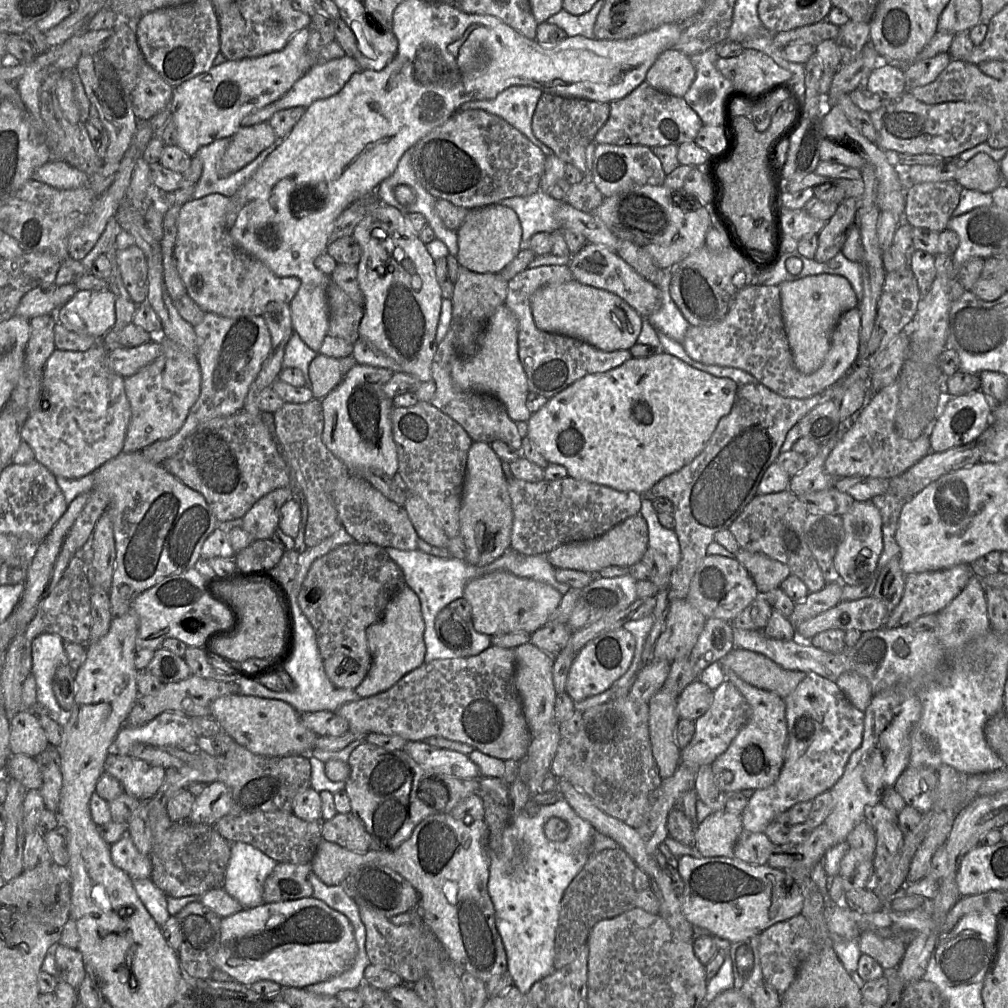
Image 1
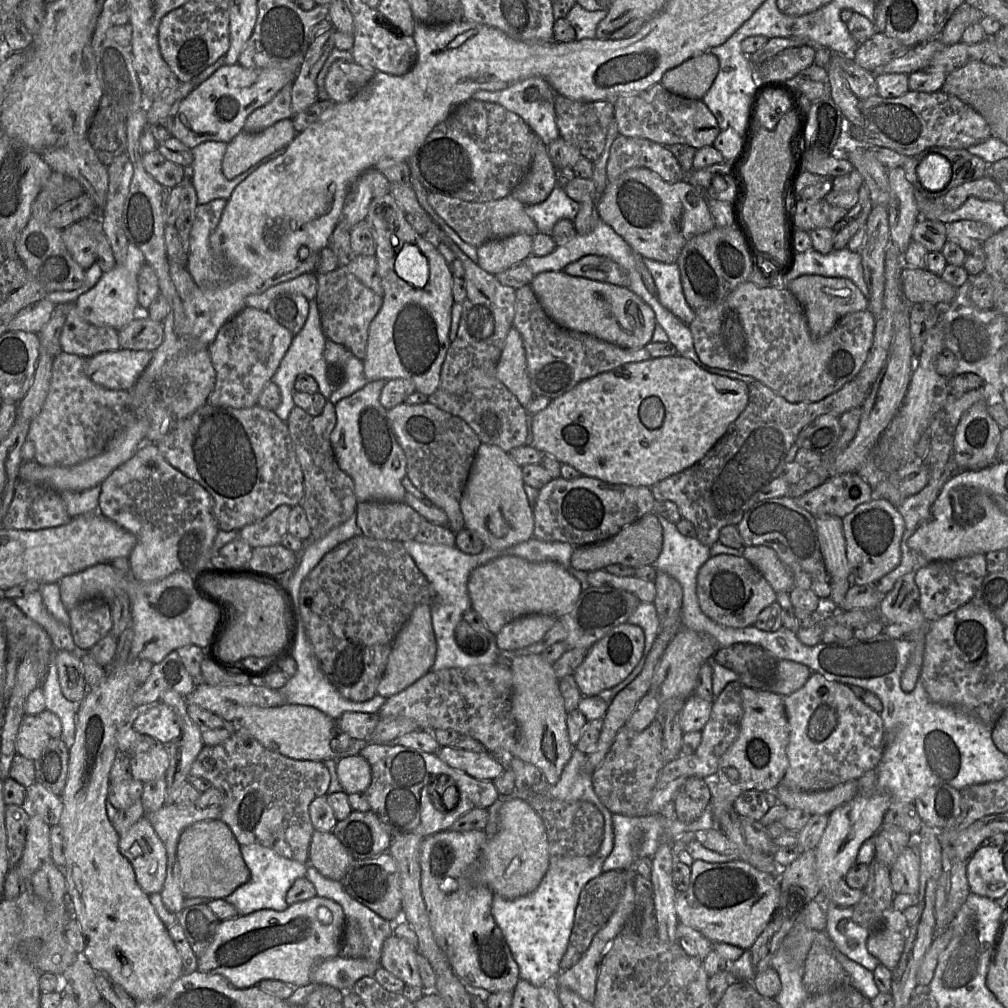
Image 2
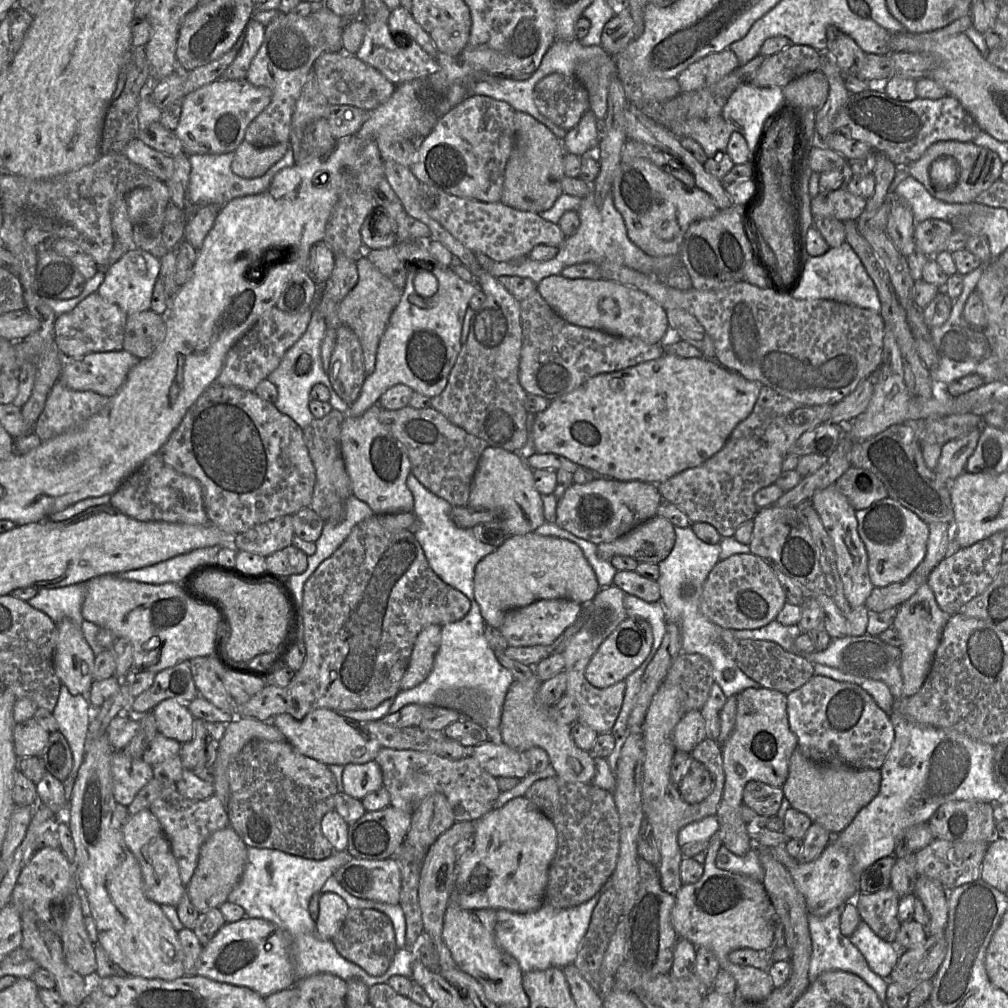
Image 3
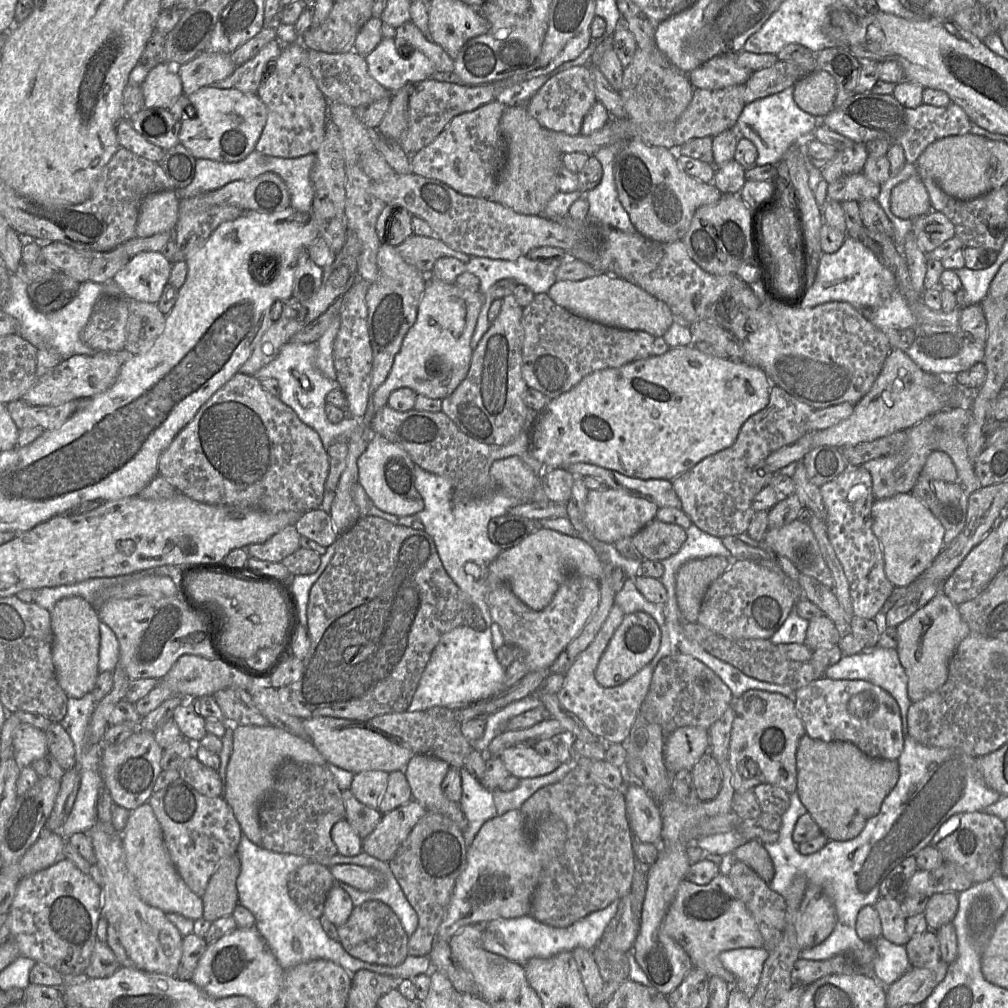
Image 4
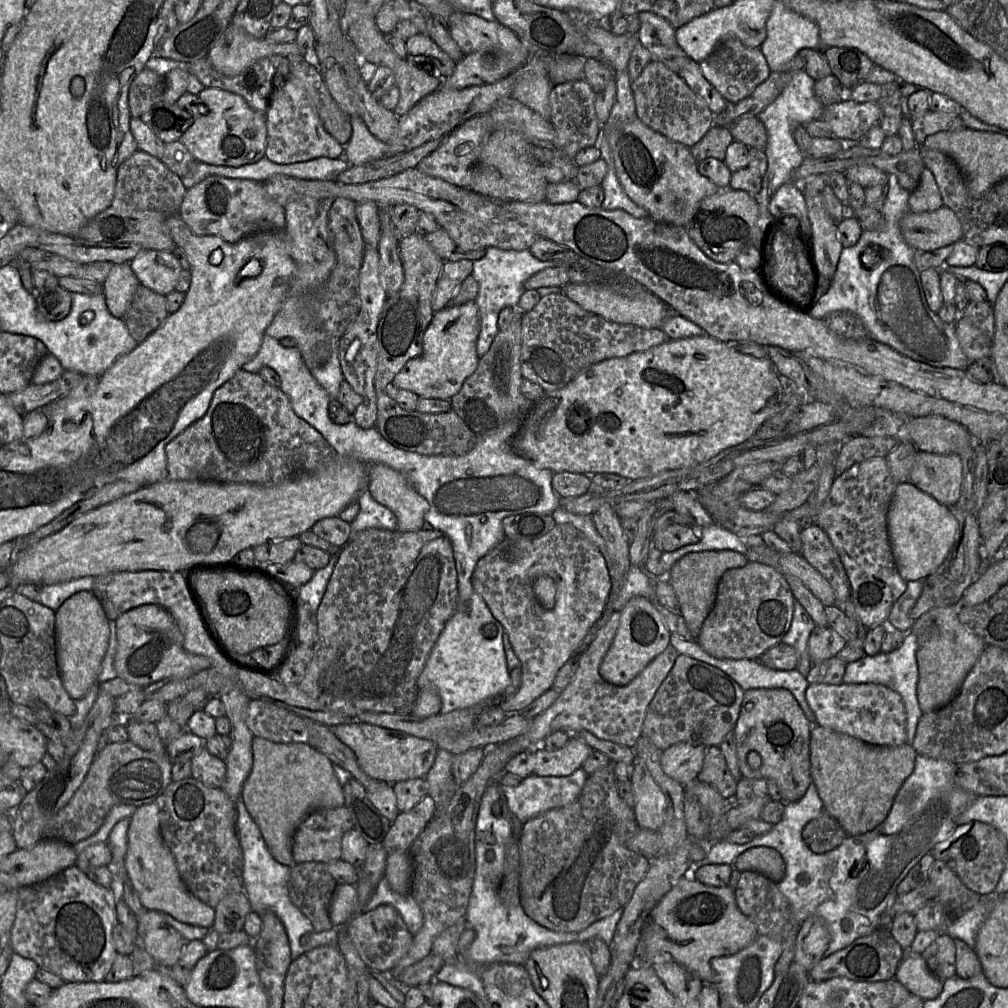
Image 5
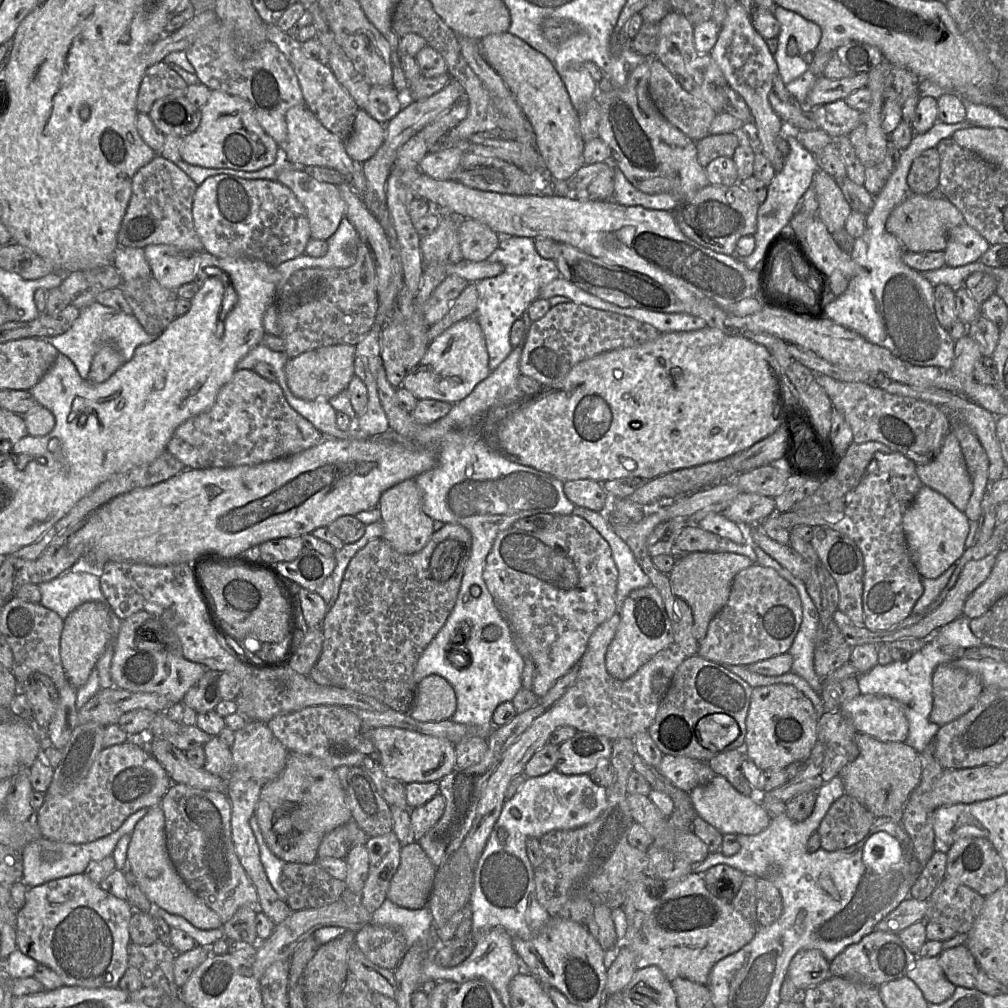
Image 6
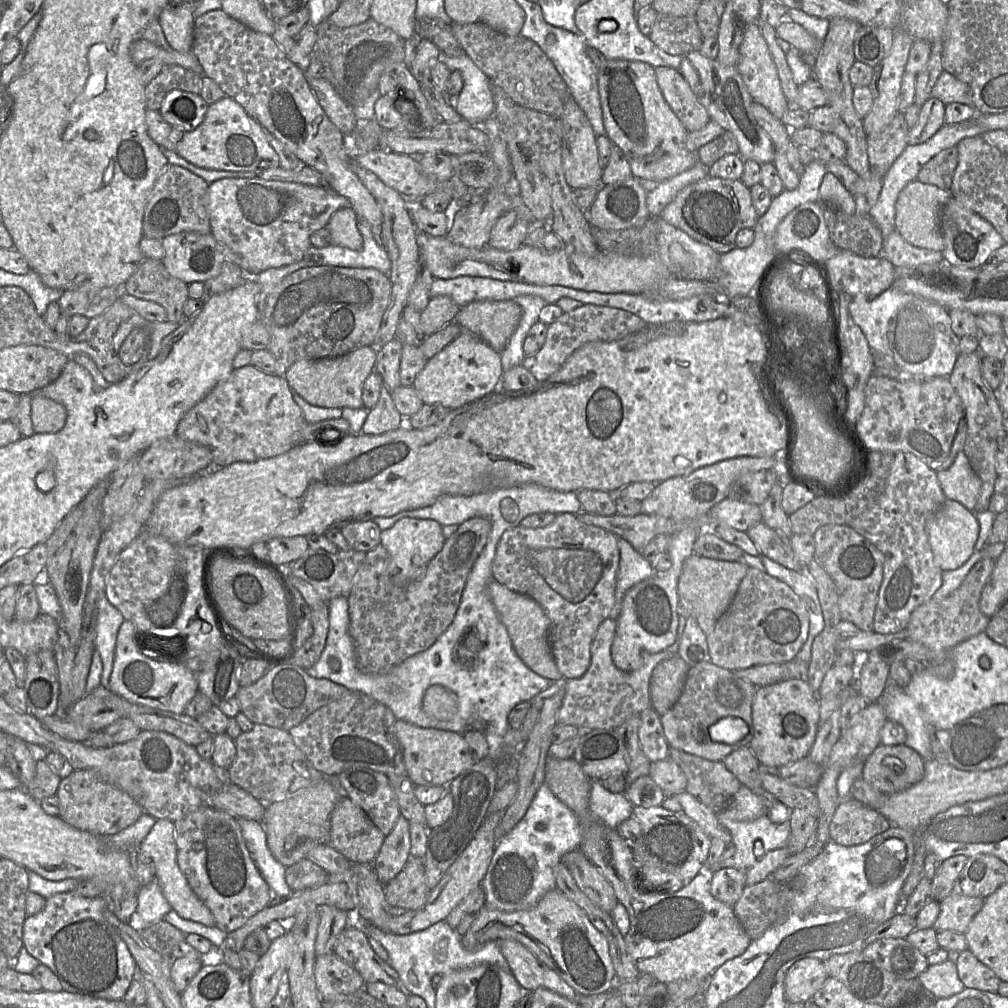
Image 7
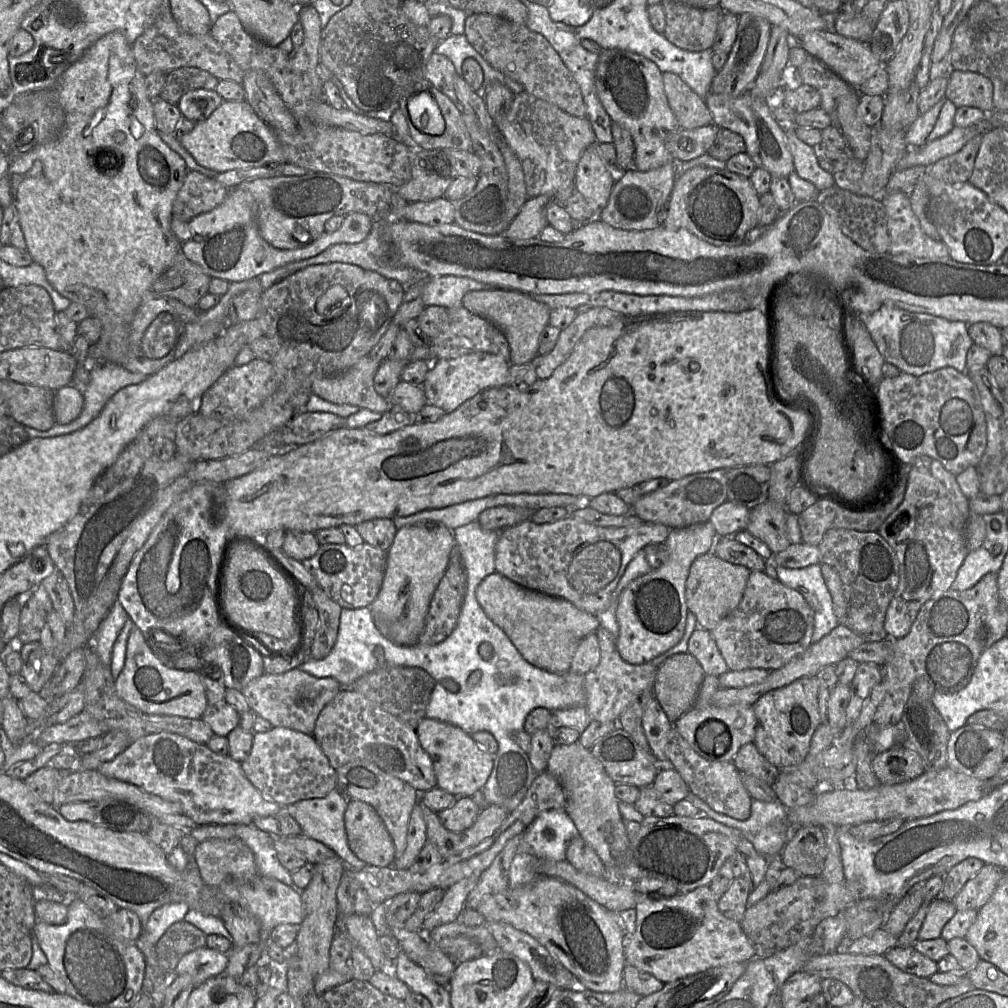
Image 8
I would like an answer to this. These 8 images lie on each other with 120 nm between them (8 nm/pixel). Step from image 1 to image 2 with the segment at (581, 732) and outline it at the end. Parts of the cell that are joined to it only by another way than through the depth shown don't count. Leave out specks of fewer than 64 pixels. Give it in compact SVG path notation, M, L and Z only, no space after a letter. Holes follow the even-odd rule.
M656 718L641 732L625 725L618 731L603 761L592 772L594 792L612 814L644 816L659 773L666 763L662 729Z

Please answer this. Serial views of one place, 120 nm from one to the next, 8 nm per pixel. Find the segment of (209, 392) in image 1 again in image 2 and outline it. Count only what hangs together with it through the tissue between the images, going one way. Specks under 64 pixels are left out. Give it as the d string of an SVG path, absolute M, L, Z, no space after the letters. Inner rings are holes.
M246 307L231 317L207 346L215 371L215 383L206 402L233 408L256 405L260 393L271 381L293 338L294 335L267 311Z

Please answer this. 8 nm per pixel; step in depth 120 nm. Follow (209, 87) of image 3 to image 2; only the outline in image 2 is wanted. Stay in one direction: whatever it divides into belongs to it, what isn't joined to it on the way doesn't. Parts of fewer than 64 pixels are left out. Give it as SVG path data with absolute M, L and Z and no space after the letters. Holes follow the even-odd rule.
M223 65L196 87L180 104L174 115L172 136L190 149L207 141L229 143L243 131L247 117L269 103L296 75L280 68L245 68Z

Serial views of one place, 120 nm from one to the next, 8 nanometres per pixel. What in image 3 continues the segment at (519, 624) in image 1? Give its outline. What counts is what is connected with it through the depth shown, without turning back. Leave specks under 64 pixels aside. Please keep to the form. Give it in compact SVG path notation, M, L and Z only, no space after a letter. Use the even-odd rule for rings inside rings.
M535 532L511 536L496 552L480 560L474 570L475 600L485 623L496 629L510 610L554 599L586 605L600 589L593 568L577 544Z

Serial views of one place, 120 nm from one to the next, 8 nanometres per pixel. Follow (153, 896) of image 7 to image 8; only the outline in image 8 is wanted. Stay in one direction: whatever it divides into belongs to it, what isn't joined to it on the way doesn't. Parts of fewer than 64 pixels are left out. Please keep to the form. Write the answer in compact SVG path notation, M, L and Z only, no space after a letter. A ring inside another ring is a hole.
M184 902L171 903L156 909L146 921L140 919L151 944L156 947L166 930L173 924L183 921L189 911L189 906Z

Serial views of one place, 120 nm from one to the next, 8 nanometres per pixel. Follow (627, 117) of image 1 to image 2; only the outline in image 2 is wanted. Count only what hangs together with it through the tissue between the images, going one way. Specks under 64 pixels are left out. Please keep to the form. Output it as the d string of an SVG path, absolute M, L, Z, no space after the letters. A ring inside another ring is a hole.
M660 83L639 93L614 99L613 107L620 135L645 138L664 146L686 144L696 149L713 146L721 132L716 117L702 99L678 96Z

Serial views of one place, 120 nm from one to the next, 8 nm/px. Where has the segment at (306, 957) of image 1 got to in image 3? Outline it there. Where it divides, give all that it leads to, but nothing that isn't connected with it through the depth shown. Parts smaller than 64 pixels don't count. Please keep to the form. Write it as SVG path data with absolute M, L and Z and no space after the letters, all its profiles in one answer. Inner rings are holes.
M334 892L319 895L319 915L315 920L316 934L332 939L344 922L350 908L345 900ZM247 916L236 922L225 923L203 947L196 974L250 988L264 998L291 988L297 982L290 959L289 936L270 921Z

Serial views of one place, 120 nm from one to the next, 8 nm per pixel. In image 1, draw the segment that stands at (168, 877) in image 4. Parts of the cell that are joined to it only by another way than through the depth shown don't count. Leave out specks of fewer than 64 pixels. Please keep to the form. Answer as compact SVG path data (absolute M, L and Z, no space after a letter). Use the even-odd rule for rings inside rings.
M125 834L118 842L110 845L110 853L113 864L126 872L132 880L150 879L151 856L141 854L129 835Z

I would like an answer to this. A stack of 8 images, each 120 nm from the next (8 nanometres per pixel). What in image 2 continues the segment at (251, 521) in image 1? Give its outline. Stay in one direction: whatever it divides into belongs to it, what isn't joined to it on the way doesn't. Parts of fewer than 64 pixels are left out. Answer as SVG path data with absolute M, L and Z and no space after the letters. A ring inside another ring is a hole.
M280 505L262 520L248 524L239 531L239 538L252 548L281 543L288 533L291 506Z

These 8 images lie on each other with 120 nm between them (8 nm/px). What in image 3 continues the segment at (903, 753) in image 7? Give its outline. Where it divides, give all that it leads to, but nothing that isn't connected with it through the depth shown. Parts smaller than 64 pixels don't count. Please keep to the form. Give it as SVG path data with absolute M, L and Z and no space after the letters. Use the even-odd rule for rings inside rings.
M797 747L790 757L788 777L781 789L792 808L806 814L812 823L822 826L831 835L837 835L846 829L858 812L876 797L880 783L879 769L820 767Z

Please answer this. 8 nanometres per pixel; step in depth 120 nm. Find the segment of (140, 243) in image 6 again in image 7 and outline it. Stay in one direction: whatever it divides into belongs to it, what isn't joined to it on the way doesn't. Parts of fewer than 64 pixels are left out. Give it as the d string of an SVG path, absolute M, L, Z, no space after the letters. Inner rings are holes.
M168 164L148 193L142 220L143 237L163 239L181 232L210 233L207 212L209 184L191 171Z

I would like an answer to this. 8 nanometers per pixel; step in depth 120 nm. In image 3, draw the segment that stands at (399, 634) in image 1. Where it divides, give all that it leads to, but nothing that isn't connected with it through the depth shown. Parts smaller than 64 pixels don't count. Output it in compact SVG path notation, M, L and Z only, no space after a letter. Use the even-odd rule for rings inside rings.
M428 625L418 634L407 669L401 679L401 690L415 687L429 676L440 647L441 627Z

